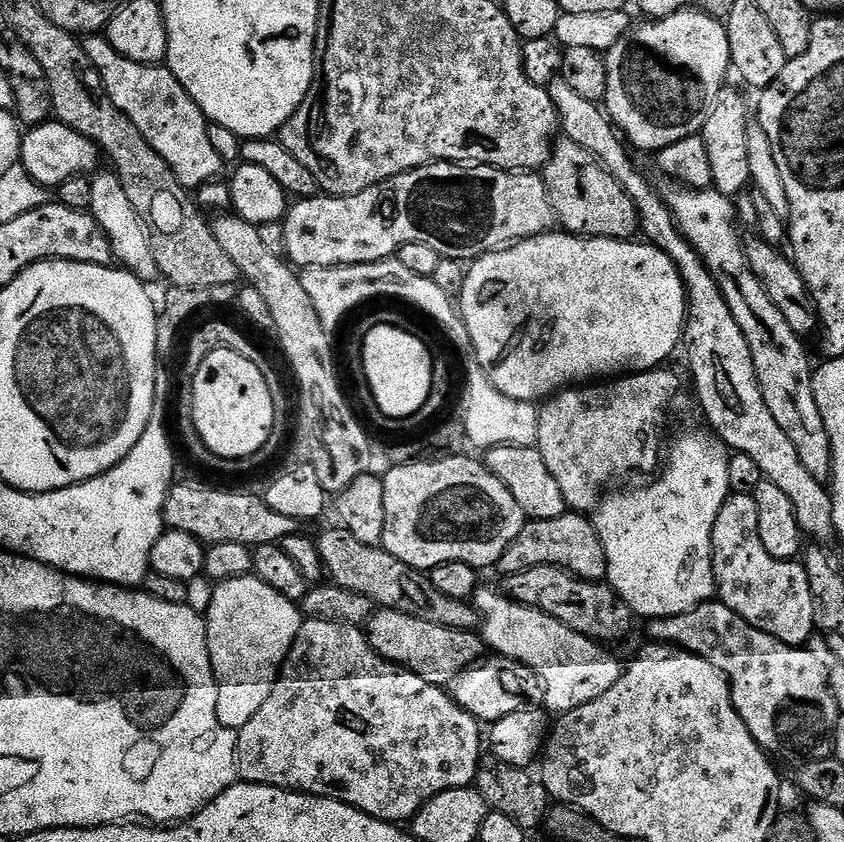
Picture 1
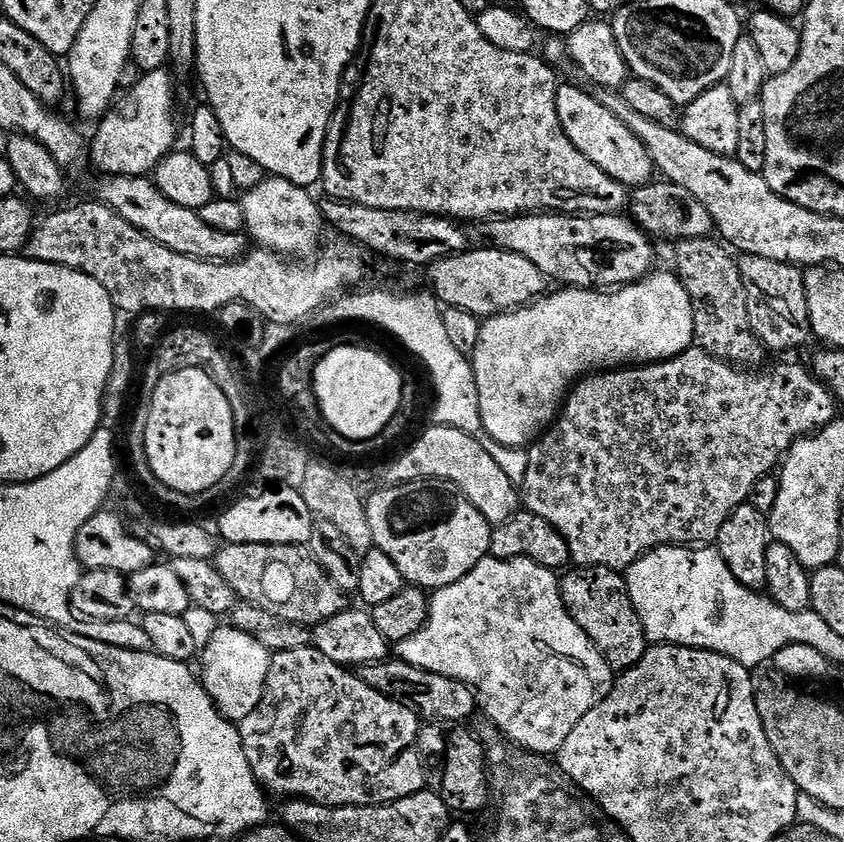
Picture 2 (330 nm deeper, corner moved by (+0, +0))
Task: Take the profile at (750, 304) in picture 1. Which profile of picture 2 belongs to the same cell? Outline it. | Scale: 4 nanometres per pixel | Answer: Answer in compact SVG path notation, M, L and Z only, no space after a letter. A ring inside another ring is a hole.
M561 83L556 90L556 105L558 106L558 122L562 122L562 130L566 130L566 138L594 162L610 178L625 186L643 186L653 179L654 165L648 156L646 146L595 95L583 92L572 84Z

